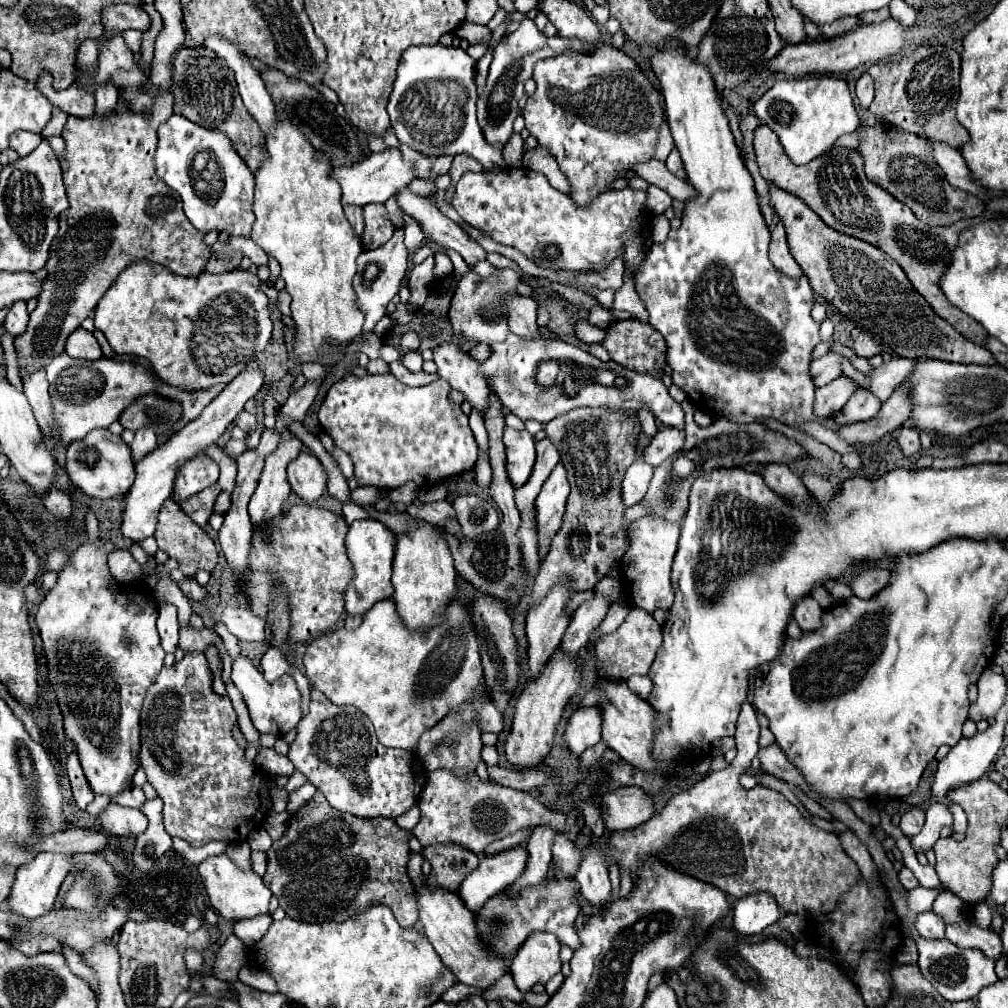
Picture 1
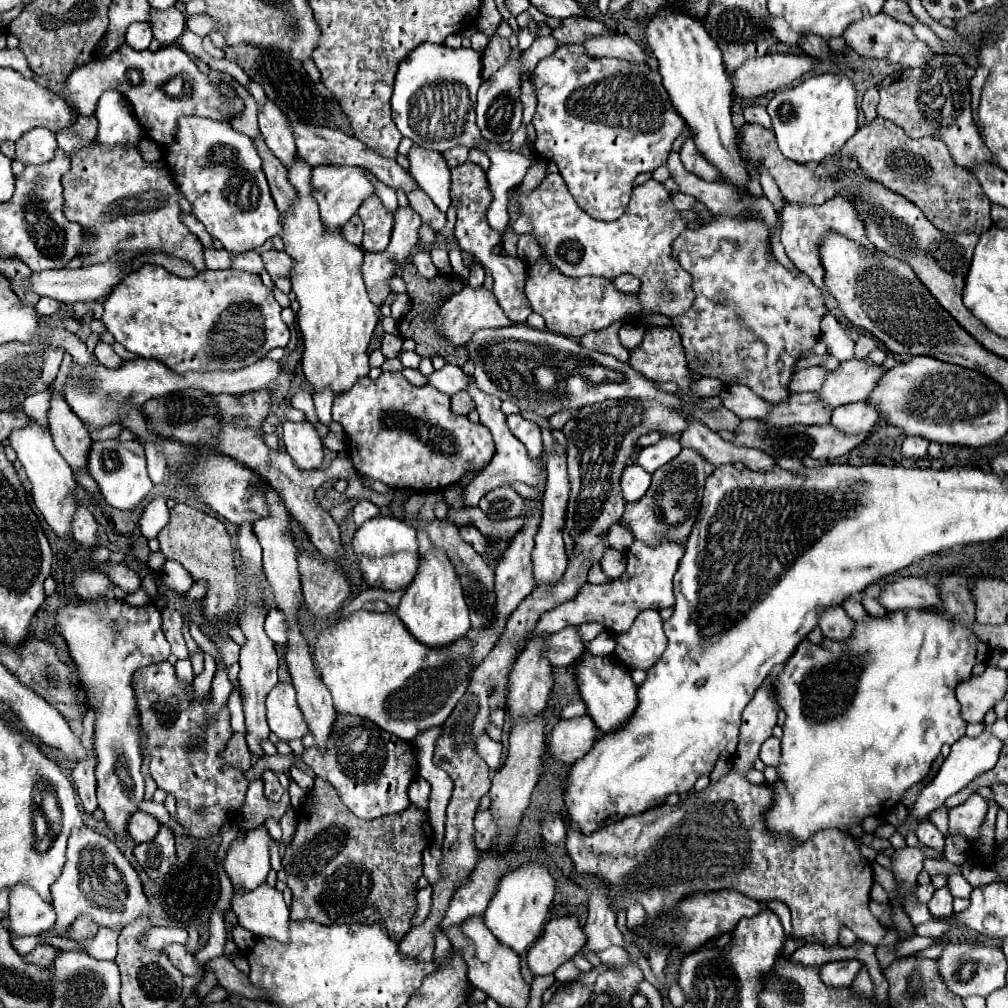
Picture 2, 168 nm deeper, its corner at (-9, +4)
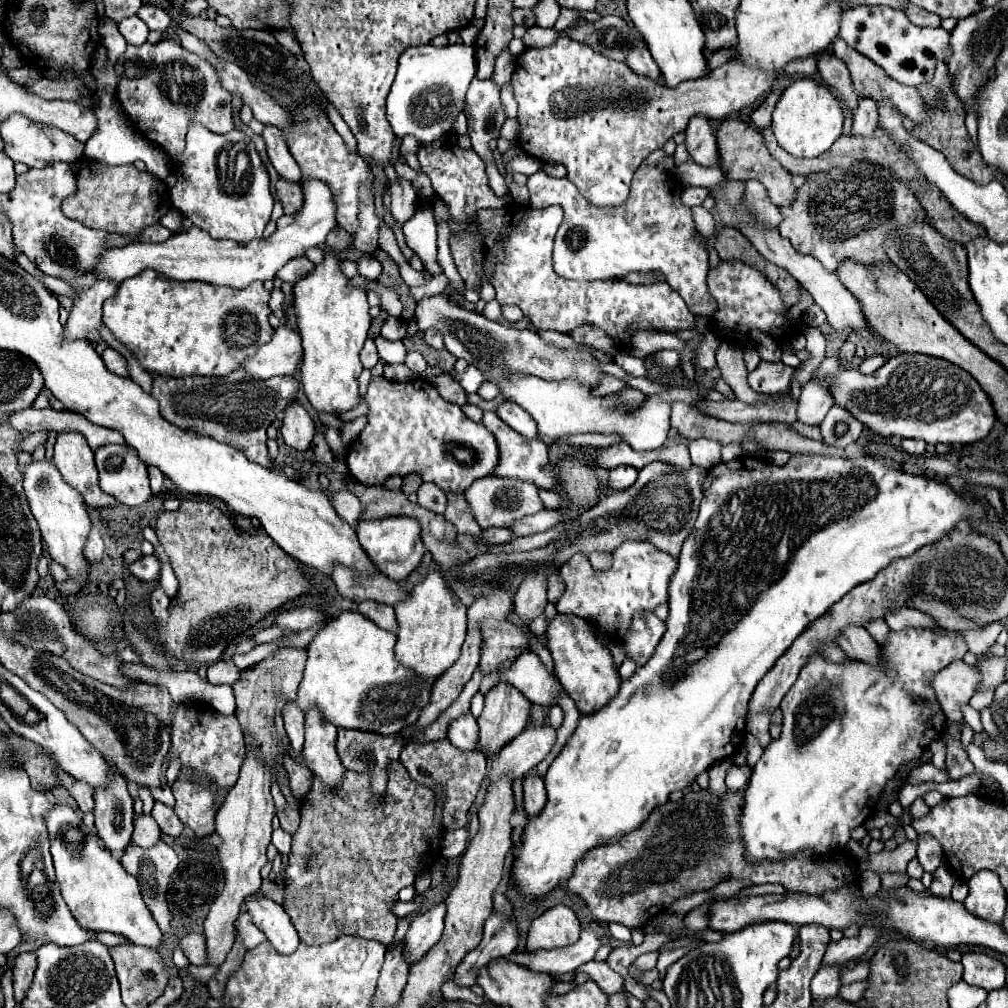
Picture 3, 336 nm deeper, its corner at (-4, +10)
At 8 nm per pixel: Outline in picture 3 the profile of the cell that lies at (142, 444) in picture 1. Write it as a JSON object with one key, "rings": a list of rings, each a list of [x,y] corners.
{"rings":[[[149,466],[149,478],[151,478],[151,492],[157,496],[161,494],[161,486],[163,486],[163,472],[159,468],[153,468]]]}

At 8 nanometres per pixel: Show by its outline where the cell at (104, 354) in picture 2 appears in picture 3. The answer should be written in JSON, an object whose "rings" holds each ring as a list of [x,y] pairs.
{"rings":[[[107,348],[105,352],[103,352],[103,362],[105,362],[105,366],[107,366],[107,370],[111,370],[111,372],[115,372],[117,376],[123,376],[123,378],[129,378],[129,368],[127,368],[127,360],[125,360],[125,356],[121,356],[117,350],[113,350],[113,348]]]}

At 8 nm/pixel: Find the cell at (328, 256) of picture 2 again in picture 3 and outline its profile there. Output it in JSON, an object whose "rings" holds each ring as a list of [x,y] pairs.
{"rings":[[[325,250],[325,258],[315,270],[293,286],[297,324],[303,338],[303,390],[317,412],[341,416],[355,408],[359,396],[359,374],[363,370],[359,352],[371,326],[367,294],[363,290],[347,290],[347,278],[339,270],[341,260]]]}

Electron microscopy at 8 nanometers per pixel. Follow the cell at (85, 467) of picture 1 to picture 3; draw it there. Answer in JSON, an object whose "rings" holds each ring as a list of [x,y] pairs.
{"rings":[[[101,446],[95,450],[99,486],[117,502],[139,506],[151,498],[147,466],[131,446]]]}

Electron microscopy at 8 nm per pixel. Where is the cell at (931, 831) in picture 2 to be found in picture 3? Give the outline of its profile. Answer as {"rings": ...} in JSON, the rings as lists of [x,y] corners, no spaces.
{"rings":[[[923,836],[917,846],[917,858],[925,872],[933,874],[943,864],[943,850],[931,836]]]}

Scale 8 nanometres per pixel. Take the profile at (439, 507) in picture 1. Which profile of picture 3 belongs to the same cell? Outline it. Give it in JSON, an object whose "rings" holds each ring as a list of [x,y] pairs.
{"rings":[[[543,510],[539,514],[521,518],[519,522],[515,522],[515,526],[511,526],[511,530],[517,536],[527,536],[527,534],[539,534],[539,532],[547,532],[551,528],[555,528],[557,524],[561,524],[565,520],[565,516],[559,510]]]}

